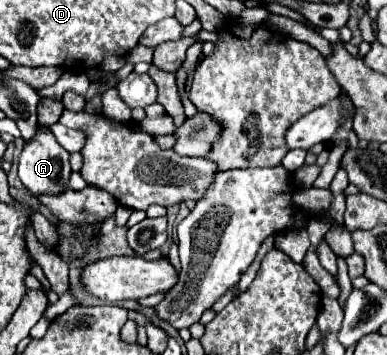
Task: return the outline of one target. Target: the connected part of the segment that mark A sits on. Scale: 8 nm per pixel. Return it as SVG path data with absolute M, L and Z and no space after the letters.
M38 126L20 154L18 176L22 184L36 196L58 194L64 190L70 172L70 152L54 142L54 134L46 126Z

